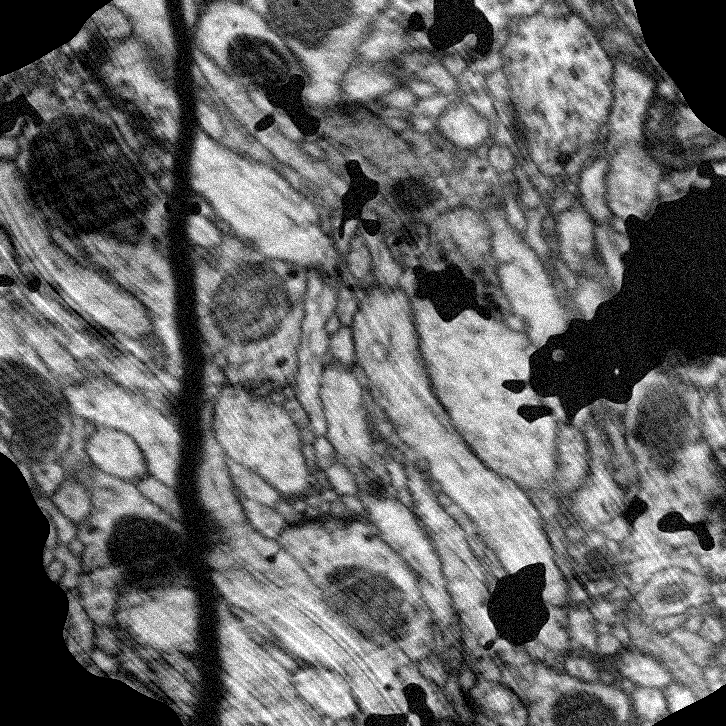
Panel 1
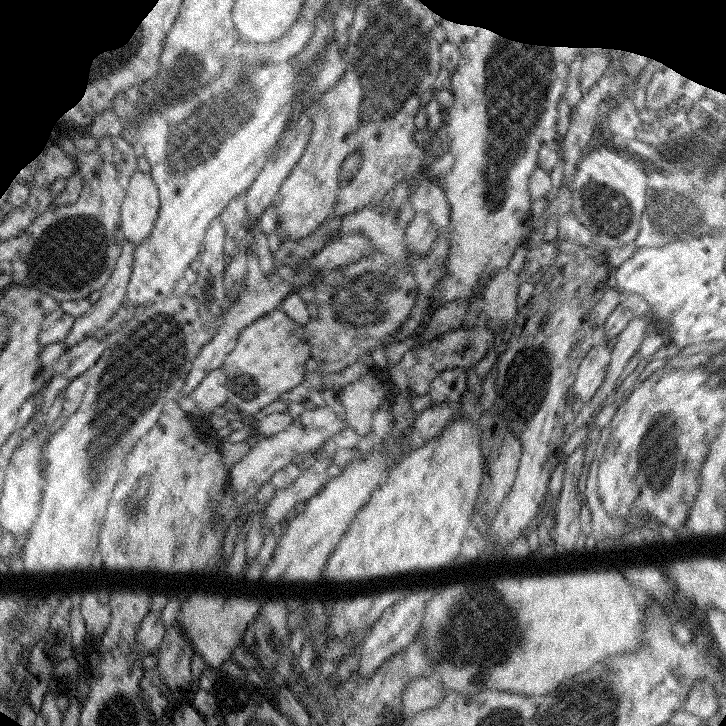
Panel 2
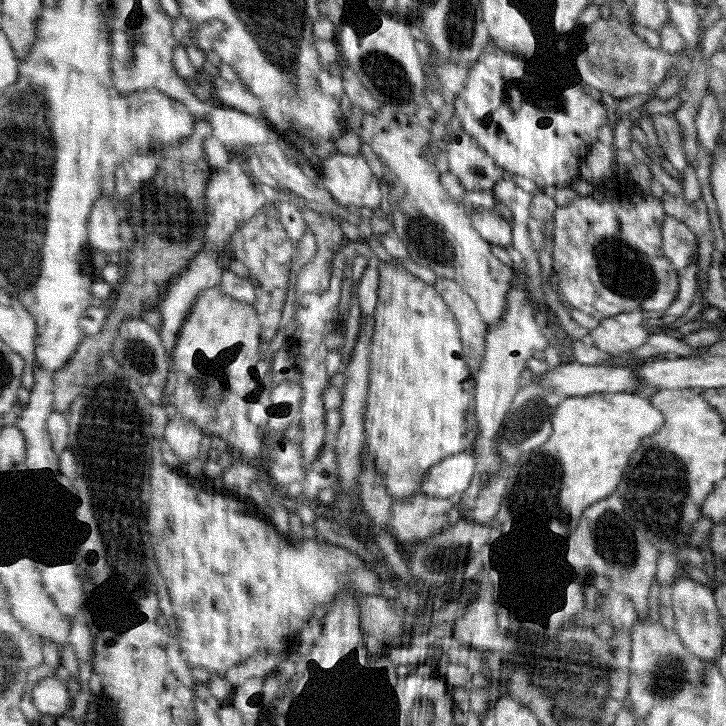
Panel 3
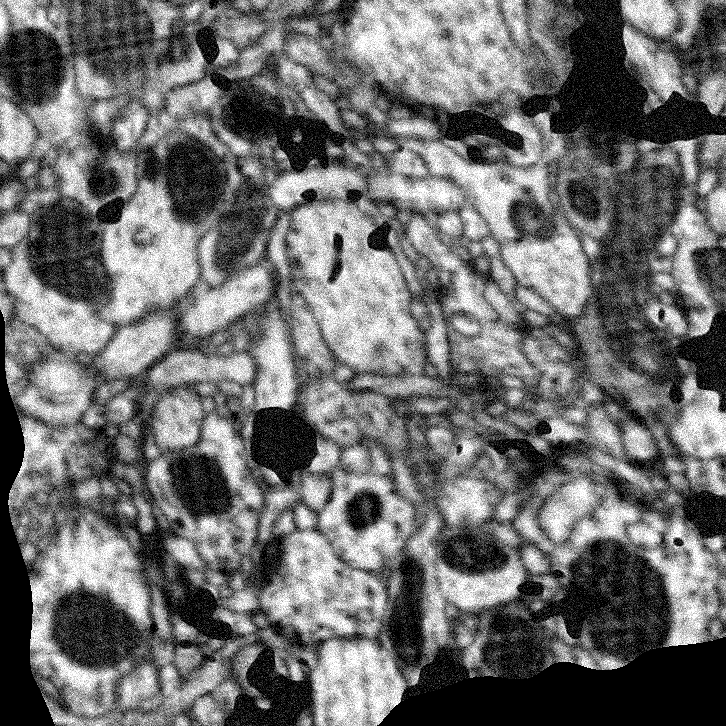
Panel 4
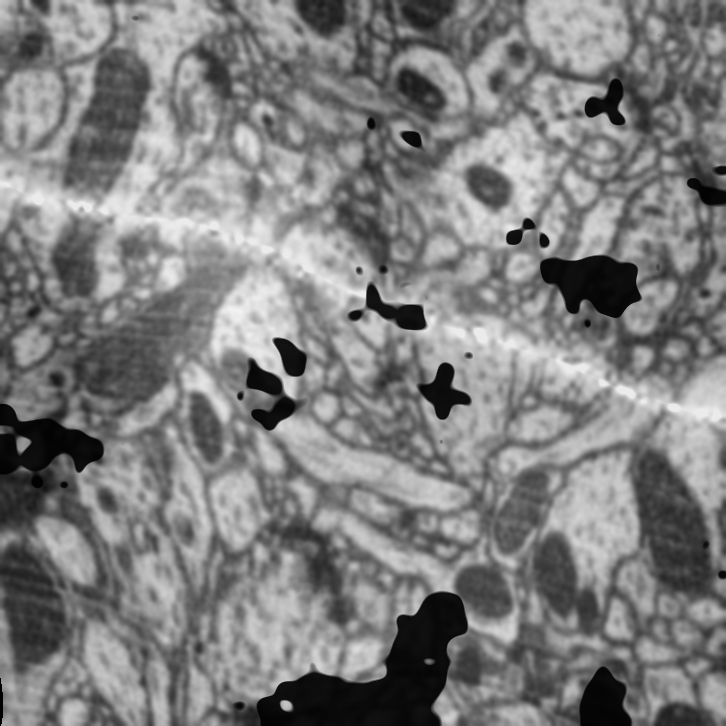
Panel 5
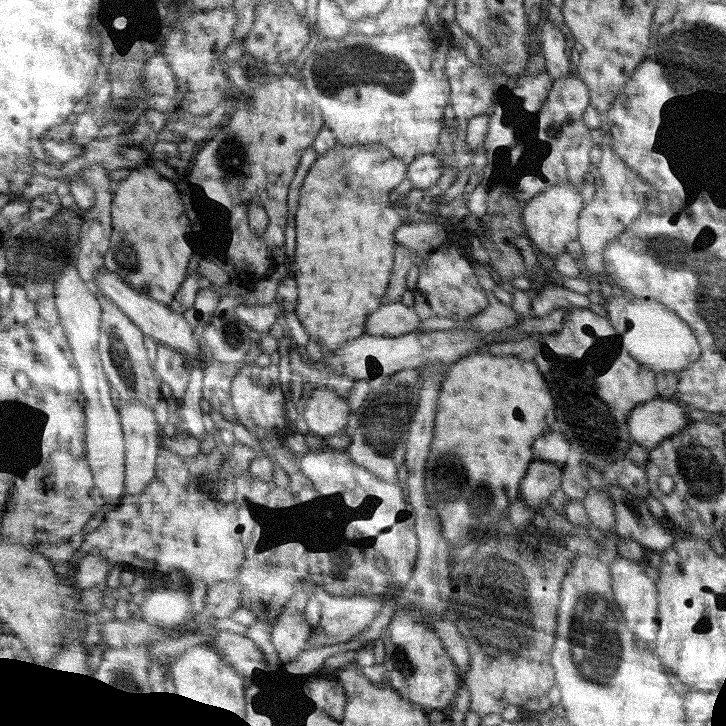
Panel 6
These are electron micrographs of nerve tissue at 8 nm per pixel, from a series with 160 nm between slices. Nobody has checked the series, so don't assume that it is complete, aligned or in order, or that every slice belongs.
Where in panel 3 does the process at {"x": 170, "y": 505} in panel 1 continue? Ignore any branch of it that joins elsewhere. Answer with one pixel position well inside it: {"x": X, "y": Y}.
{"x": 41, "y": 458}

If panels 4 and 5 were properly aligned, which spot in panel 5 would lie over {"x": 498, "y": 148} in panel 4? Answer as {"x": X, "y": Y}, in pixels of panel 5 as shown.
{"x": 262, "y": 479}

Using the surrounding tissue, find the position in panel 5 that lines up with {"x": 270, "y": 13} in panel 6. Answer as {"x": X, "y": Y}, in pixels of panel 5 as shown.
{"x": 331, "y": 92}

